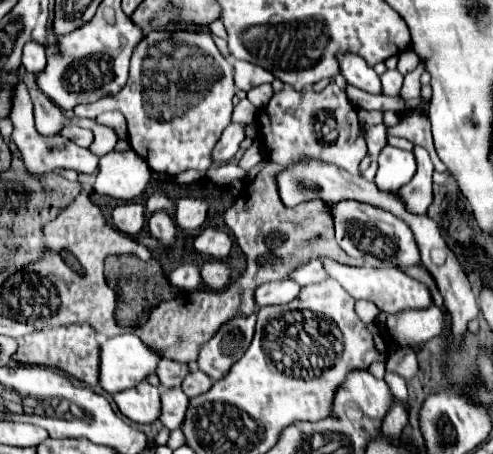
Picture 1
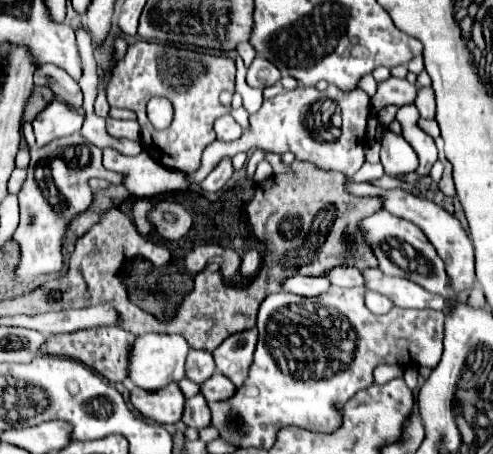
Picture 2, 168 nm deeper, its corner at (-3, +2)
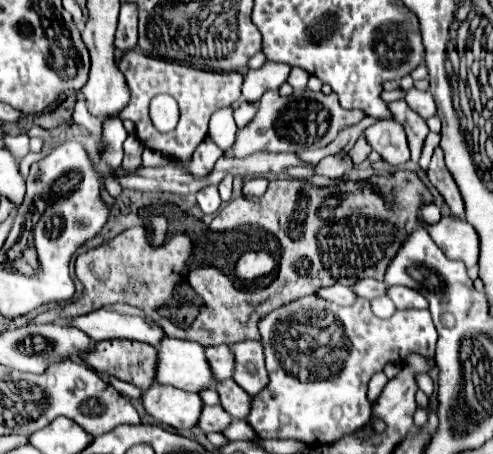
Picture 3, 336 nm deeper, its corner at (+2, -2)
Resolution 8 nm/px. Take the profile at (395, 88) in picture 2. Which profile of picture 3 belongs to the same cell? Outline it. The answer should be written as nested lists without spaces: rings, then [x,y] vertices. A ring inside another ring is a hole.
[[[410,88],[406,90],[406,96],[404,96],[406,104],[418,112],[422,118],[428,118],[436,112],[436,104],[432,100],[432,94],[430,92],[422,92],[422,90],[416,90],[416,88]]]

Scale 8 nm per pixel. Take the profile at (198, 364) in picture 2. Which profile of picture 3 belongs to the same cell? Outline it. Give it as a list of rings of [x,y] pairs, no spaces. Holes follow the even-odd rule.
[[[212,346],[206,348],[206,360],[214,374],[214,380],[226,380],[232,376],[232,354],[228,352],[228,346]]]

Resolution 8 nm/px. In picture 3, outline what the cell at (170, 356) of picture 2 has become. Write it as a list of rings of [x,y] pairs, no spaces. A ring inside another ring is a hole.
[[[162,338],[156,350],[154,380],[158,384],[170,384],[186,392],[198,392],[214,384],[212,372],[204,360],[204,348],[198,342]]]

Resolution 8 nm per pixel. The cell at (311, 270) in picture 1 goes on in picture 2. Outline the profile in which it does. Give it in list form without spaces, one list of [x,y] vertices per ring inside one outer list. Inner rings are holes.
[[[333,268],[327,272],[327,278],[333,282],[333,286],[343,286],[343,288],[363,286],[363,276],[357,268]]]

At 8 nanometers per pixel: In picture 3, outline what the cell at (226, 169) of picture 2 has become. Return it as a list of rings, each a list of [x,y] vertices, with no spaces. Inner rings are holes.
[[[206,186],[206,188],[202,188],[196,194],[196,198],[198,198],[198,204],[200,204],[200,208],[202,208],[204,214],[216,214],[218,208],[220,208],[220,204],[222,204],[220,194],[218,194],[218,186]]]

